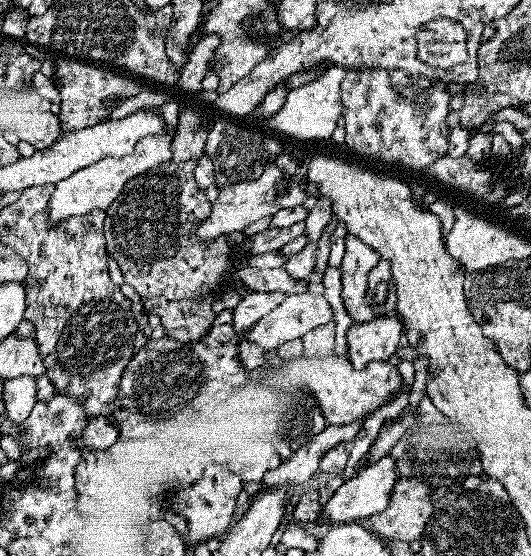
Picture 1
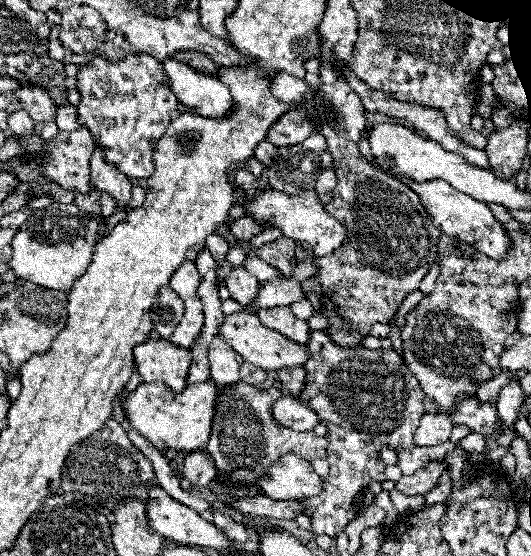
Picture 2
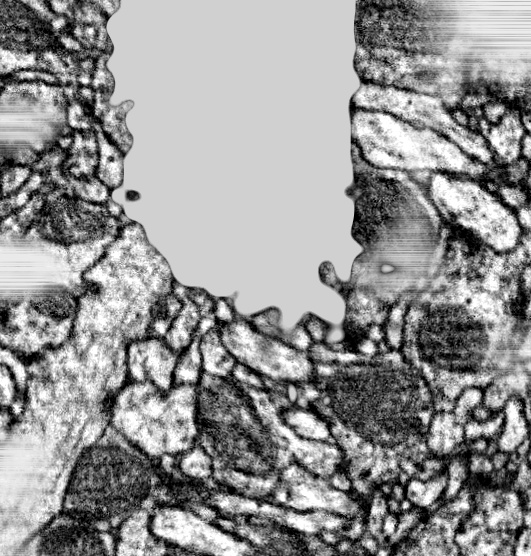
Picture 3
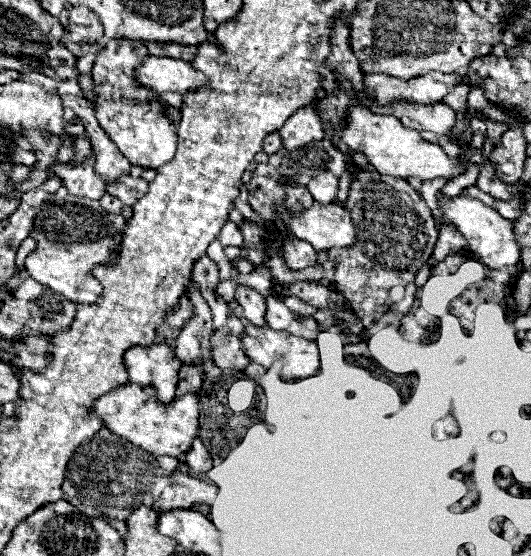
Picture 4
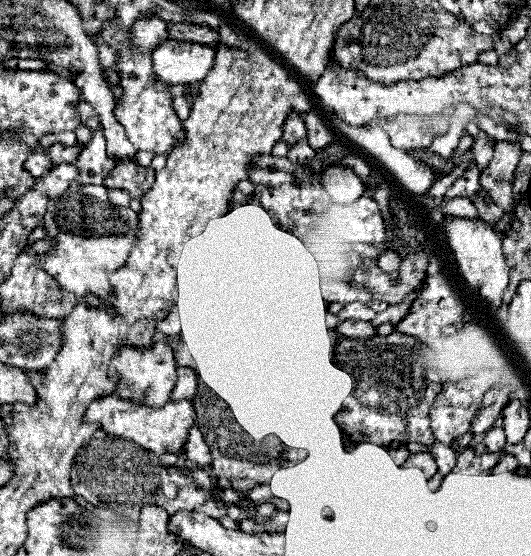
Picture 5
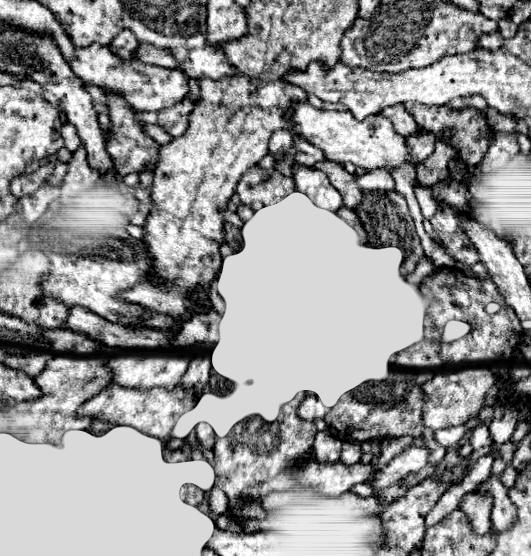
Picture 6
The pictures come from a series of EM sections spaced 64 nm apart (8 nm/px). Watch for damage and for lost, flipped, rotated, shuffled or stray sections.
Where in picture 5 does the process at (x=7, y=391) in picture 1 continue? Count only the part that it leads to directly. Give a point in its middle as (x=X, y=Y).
(x=516, y=414)

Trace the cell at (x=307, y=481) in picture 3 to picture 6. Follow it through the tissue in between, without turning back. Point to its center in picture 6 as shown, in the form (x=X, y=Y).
(x=330, y=480)

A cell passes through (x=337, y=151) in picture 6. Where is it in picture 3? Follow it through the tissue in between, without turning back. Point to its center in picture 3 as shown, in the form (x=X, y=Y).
(x=388, y=142)

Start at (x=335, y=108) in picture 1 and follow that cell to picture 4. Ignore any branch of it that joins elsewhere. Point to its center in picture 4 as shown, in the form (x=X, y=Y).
(x=161, y=75)

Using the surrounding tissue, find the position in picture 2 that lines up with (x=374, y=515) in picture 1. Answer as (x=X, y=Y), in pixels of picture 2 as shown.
(x=156, y=533)

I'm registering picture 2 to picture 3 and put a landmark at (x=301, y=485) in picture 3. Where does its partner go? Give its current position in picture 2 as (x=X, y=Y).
(x=289, y=474)

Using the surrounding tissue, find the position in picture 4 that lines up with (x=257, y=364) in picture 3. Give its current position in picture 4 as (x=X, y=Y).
(x=264, y=360)

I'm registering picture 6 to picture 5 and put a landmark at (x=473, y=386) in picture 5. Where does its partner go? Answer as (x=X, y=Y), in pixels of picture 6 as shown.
(x=467, y=383)

